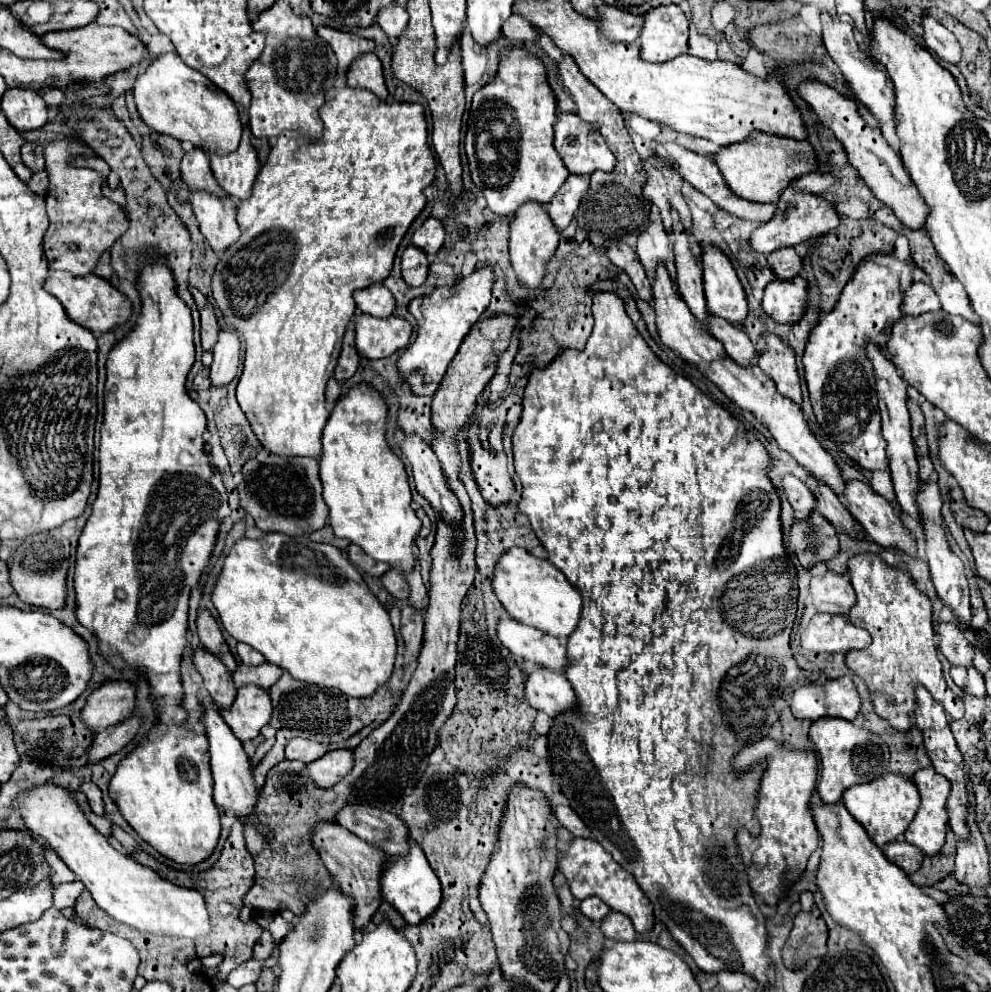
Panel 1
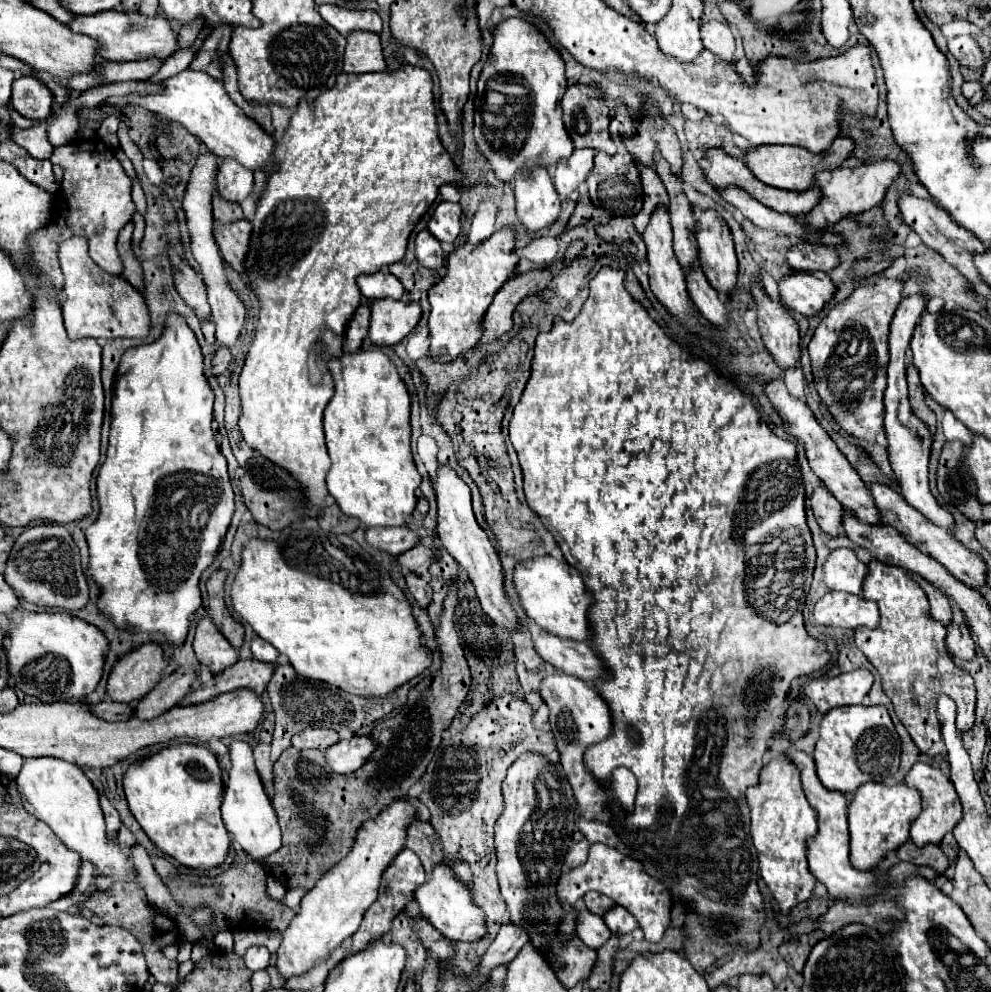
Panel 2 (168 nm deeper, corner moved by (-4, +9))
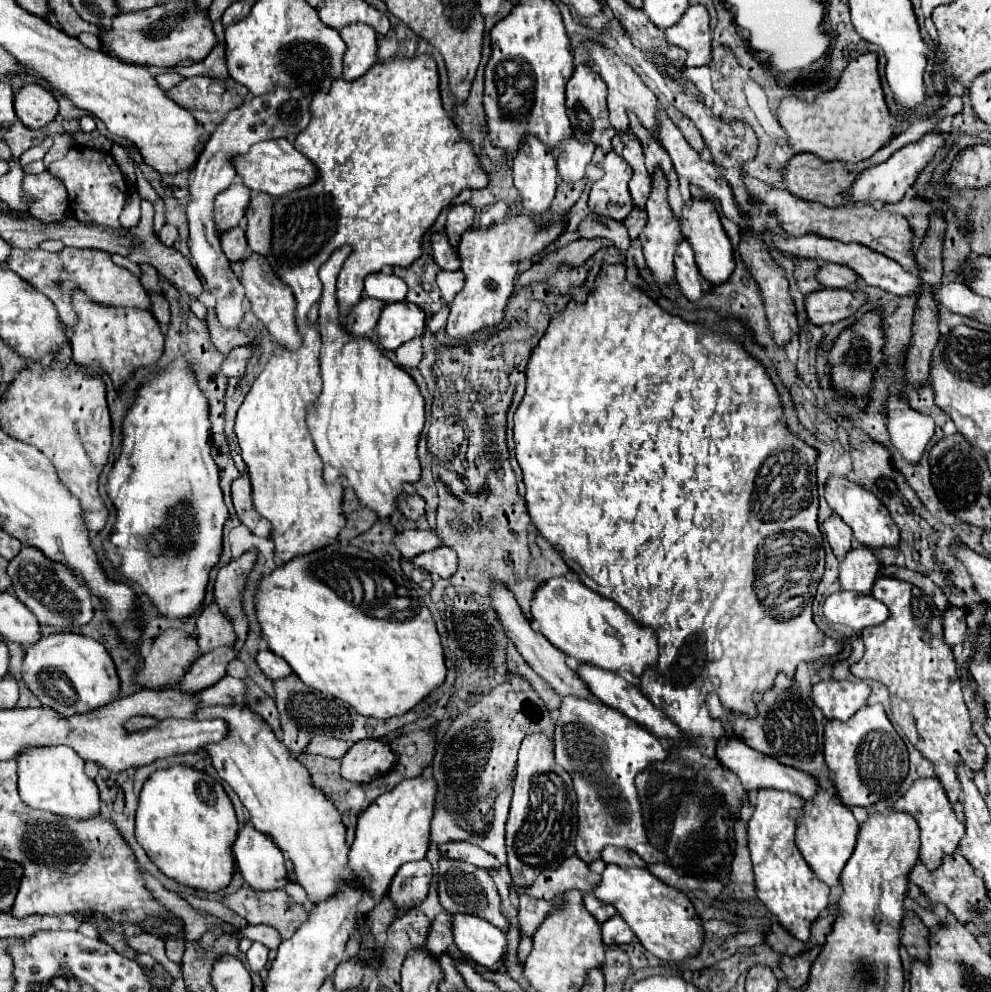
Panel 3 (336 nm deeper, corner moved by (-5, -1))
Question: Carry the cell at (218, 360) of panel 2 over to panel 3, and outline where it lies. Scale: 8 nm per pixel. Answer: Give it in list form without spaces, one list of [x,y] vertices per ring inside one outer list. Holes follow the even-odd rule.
[[[249,346],[233,348],[233,350],[227,354],[227,358],[223,360],[221,372],[223,372],[227,378],[239,378],[239,376],[243,376],[249,358],[251,358],[251,348],[249,348]]]

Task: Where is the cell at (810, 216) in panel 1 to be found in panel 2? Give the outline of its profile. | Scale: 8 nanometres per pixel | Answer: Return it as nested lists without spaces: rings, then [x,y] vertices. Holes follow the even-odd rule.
[[[890,158],[872,162],[872,164],[860,164],[854,168],[846,166],[846,168],[838,168],[838,170],[830,170],[830,172],[818,172],[816,186],[822,190],[822,202],[808,216],[804,216],[804,222],[814,228],[830,228],[838,220],[846,218],[850,214],[862,214],[862,212],[878,206],[884,200],[886,190],[898,178],[898,174],[900,174],[900,164]]]

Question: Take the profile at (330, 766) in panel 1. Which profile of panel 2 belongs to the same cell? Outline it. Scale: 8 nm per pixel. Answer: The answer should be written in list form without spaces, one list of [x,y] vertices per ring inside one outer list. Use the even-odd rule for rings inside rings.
[[[352,736],[350,740],[340,740],[338,744],[330,746],[324,754],[330,762],[330,768],[338,774],[350,774],[358,770],[370,754],[376,750],[376,744],[368,736]]]

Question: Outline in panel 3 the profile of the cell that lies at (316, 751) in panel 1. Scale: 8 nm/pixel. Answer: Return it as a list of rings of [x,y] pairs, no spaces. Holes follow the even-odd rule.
[[[315,736],[305,752],[307,754],[321,754],[321,756],[327,756],[327,758],[341,758],[347,750],[349,750],[349,742],[345,740],[337,740],[337,738],[327,738],[327,736]]]

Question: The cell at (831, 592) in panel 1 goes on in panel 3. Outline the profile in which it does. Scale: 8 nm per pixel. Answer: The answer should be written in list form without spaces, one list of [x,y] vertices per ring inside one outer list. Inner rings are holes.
[[[867,548],[851,550],[839,564],[841,590],[853,590],[859,594],[871,594],[875,576],[879,572],[879,560]]]

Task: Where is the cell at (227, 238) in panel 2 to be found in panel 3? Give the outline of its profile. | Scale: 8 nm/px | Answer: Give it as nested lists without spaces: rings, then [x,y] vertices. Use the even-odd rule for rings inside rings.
[[[251,252],[243,264],[241,264],[241,276],[239,276],[243,288],[245,288],[245,298],[251,302],[251,310],[253,314],[265,324],[265,328],[269,330],[269,334],[273,336],[273,340],[277,344],[283,344],[287,348],[299,348],[301,344],[301,336],[297,334],[297,328],[295,328],[295,298],[293,298],[293,292],[273,276],[271,268],[267,268],[267,260],[257,254],[257,252]],[[261,270],[263,270],[263,278],[261,278]]]

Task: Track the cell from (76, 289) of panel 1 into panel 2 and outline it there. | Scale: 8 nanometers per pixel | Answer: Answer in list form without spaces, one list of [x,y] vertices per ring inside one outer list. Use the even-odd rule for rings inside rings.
[[[68,238],[66,242],[60,244],[58,248],[58,260],[60,260],[60,270],[64,274],[64,294],[66,300],[62,304],[62,314],[64,314],[64,324],[66,332],[70,338],[96,338],[96,340],[114,340],[114,338],[136,338],[142,340],[150,332],[150,314],[144,302],[144,296],[128,284],[124,278],[114,278],[106,272],[102,272],[92,258],[88,256],[86,250],[86,238]]]

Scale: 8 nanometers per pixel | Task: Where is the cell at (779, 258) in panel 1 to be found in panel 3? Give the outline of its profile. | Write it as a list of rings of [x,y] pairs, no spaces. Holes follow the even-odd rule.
[[[823,264],[815,278],[827,288],[851,288],[857,282],[857,274],[841,264]]]

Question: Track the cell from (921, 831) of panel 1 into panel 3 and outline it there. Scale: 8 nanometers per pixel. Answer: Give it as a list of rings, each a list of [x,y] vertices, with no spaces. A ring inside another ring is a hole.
[[[933,776],[933,778],[917,778],[911,788],[895,802],[895,808],[909,812],[921,830],[921,862],[933,870],[939,866],[941,856],[943,854],[951,854],[955,852],[955,848],[959,846],[959,840],[965,836],[965,826],[957,820],[957,814],[941,786],[941,782]]]

